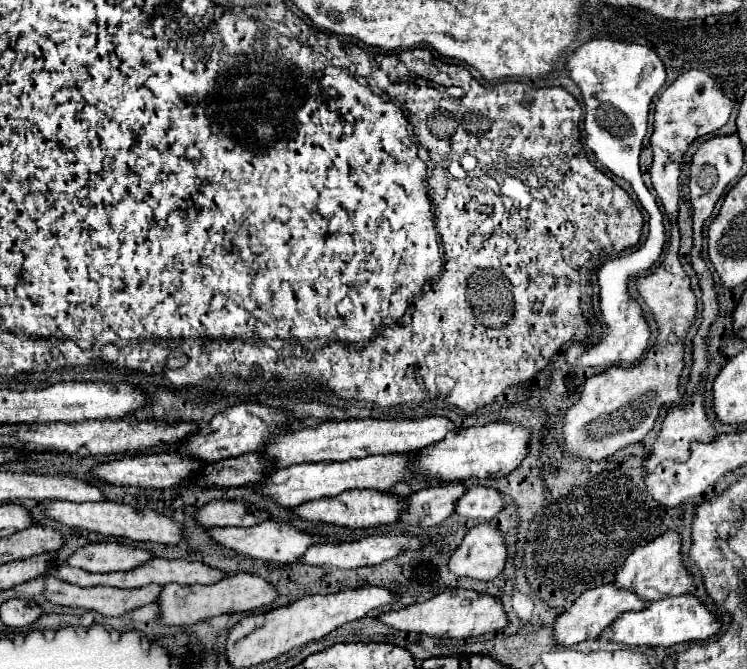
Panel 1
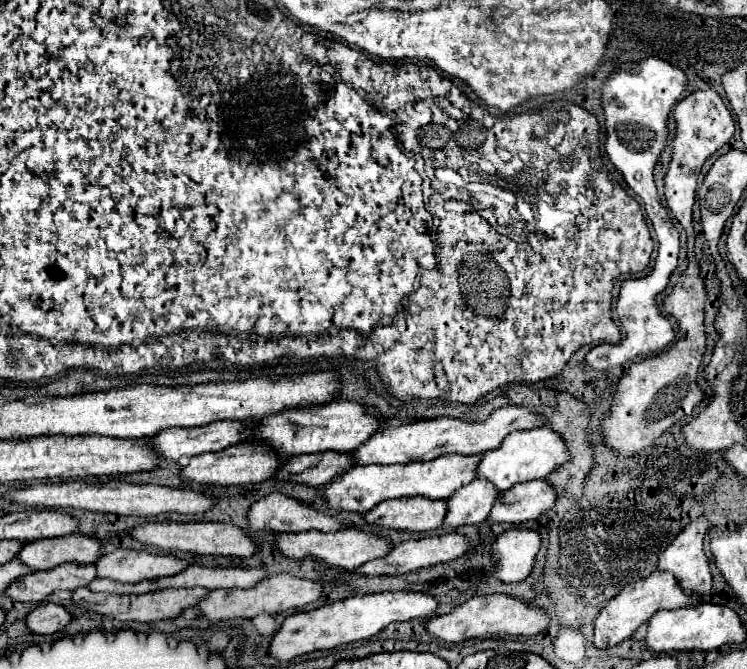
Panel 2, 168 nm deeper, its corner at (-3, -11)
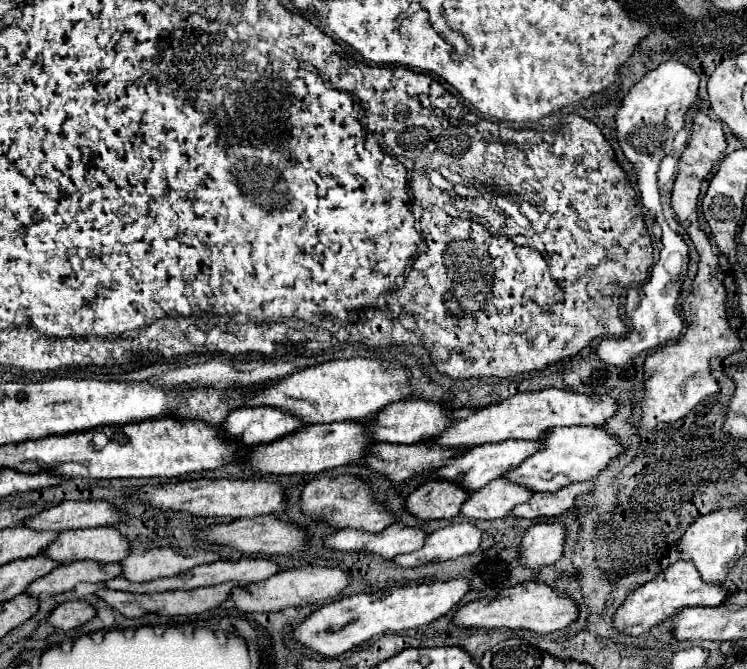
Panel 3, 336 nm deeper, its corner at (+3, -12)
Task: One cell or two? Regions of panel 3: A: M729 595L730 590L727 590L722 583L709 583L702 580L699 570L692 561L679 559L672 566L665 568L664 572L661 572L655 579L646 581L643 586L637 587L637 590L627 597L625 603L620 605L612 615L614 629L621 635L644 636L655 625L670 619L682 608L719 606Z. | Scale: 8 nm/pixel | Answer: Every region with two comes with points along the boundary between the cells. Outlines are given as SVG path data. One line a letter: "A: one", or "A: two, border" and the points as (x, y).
A: one

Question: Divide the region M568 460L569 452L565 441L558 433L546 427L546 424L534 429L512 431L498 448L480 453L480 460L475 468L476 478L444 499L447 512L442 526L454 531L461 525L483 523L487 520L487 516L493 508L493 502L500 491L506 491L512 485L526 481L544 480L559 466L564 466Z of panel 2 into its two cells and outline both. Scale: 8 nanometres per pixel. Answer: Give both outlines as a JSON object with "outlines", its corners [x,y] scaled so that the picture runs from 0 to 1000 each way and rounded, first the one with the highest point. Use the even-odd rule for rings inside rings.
{"outlines":[[[[727,634],[726,638],[715,641],[685,644],[667,670],[643,677],[636,712],[640,716],[657,720],[668,734],[677,734],[685,725],[716,716],[728,717],[748,697],[755,697],[760,688],[762,676],[756,659],[747,647]]],[[[636,714],[594,746],[598,765],[592,786],[608,794],[617,785],[647,782],[652,777],[667,737],[669,734],[657,720]]]]}

